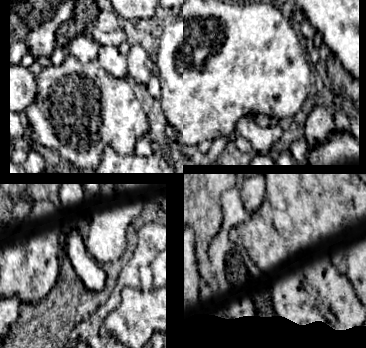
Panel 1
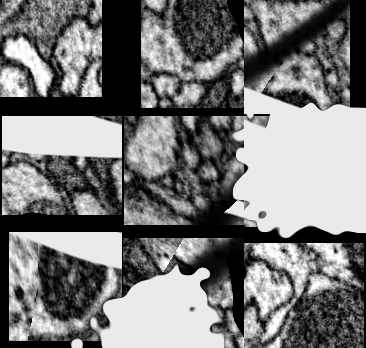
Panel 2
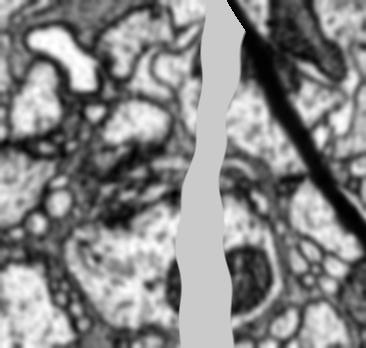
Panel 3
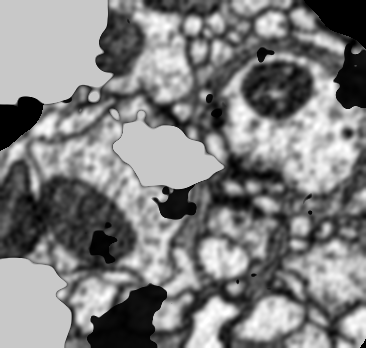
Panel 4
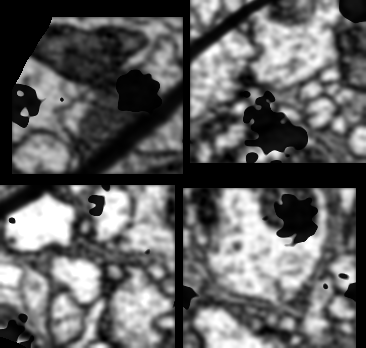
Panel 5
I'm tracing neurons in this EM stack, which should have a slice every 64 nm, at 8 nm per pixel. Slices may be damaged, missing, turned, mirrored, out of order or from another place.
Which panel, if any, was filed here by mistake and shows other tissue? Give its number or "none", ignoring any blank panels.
none

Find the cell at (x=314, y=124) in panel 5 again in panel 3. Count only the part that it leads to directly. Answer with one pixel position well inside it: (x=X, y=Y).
(x=297, y=264)

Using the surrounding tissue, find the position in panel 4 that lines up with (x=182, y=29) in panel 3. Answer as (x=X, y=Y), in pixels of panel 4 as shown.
(x=119, y=284)

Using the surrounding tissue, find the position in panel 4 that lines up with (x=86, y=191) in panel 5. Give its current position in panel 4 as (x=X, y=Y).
(x=202, y=278)

